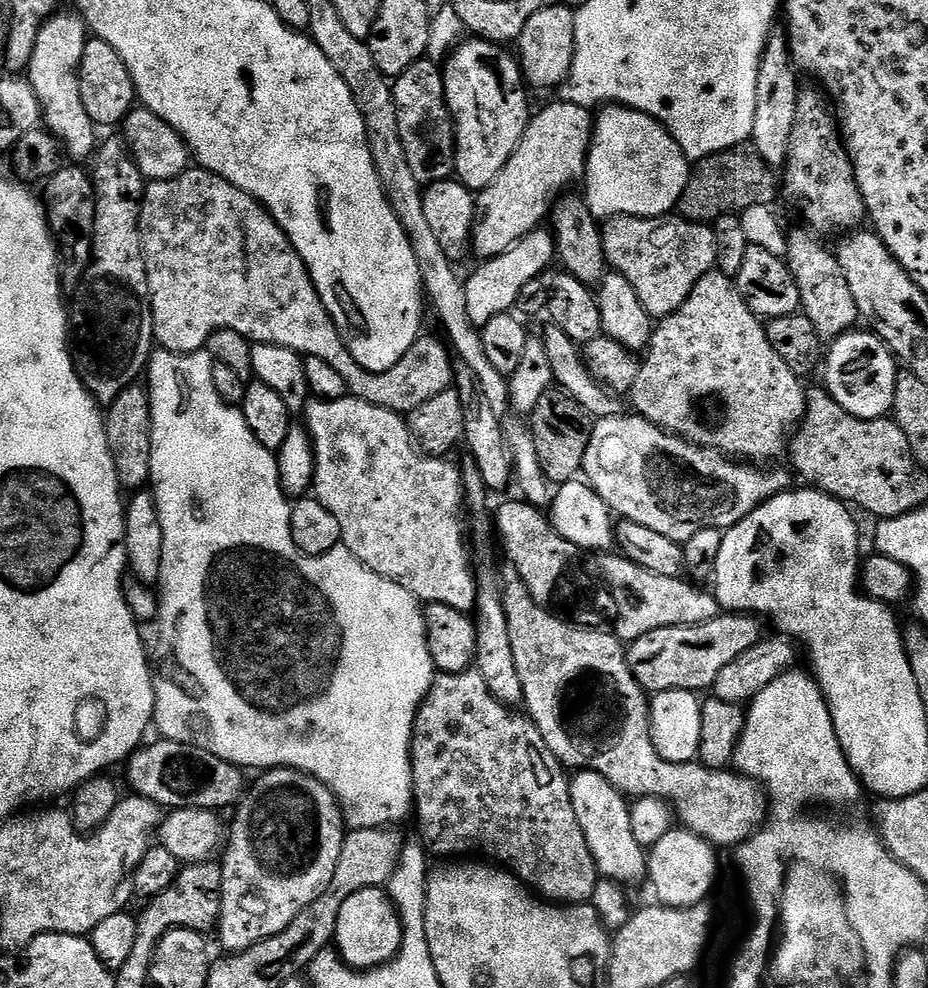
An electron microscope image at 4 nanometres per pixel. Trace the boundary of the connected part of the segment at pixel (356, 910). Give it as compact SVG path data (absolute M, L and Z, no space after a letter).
M383 887L358 890L346 898L338 912L334 948L352 969L380 968L399 955L403 946L404 922Z

